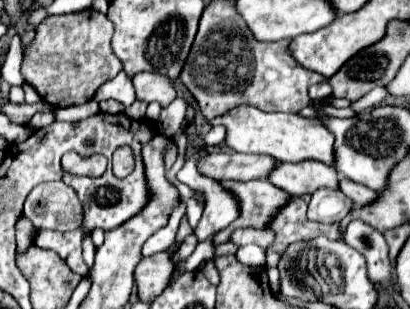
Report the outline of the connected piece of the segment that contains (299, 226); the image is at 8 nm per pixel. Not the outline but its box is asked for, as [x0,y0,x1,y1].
[267,198,343,268]

